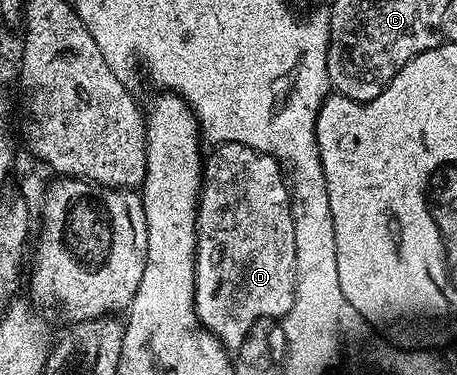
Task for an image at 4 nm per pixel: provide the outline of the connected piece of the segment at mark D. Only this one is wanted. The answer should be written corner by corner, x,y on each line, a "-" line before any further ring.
219,143
216,144
212,148
213,151
208,152
207,158
203,163
203,182
201,184
201,193
197,201
197,259
195,260
195,301
193,304
195,305
195,309
197,310
197,320
205,326
208,331
210,331
215,338
217,338
221,344
225,346
226,351
230,353
236,353
239,349
239,345
243,345
243,337
249,332
251,329
251,325
255,323
255,321
259,321
260,319
267,319
270,321
280,320
282,317
289,312
291,309
291,305
293,304
293,297
295,295
295,281
297,280
297,270
295,269
295,225
293,224
293,208
291,206
291,188
287,182
286,172
283,170
280,163
278,163
277,159
274,155
268,155
263,151
256,151
255,149
248,147
247,145
243,145
242,143

